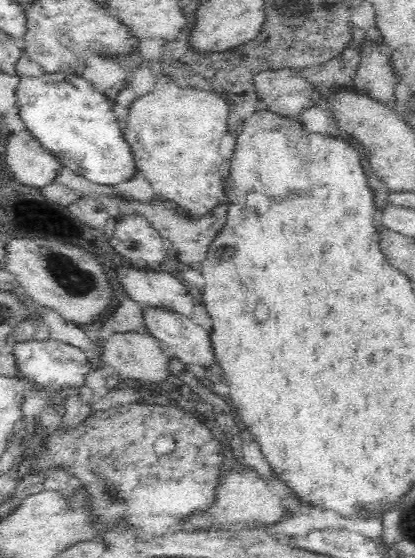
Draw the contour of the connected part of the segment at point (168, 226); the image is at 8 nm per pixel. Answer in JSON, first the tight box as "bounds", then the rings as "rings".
{"bounds":[116,199,229,267],"rings":[[[129,199],[127,204],[121,206],[120,213],[116,217],[125,217],[134,213],[143,215],[145,219],[149,220],[151,226],[159,232],[163,240],[166,241],[167,246],[175,248],[179,261],[185,265],[199,267],[206,259],[210,244],[215,242],[215,238],[218,238],[227,224],[227,210],[229,210],[229,206],[223,204],[223,206],[217,206],[206,217],[193,218],[169,201],[156,199],[153,202],[149,202],[149,204],[144,204],[143,202],[132,202]]]}

